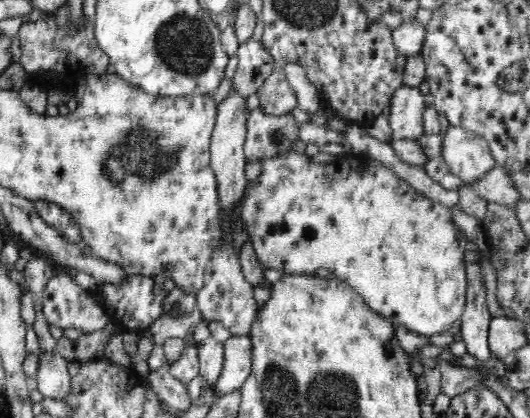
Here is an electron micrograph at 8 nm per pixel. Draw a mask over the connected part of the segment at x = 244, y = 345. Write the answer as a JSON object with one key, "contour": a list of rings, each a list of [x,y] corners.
{"contour":[[[249,336],[233,337],[224,341],[223,367],[213,389],[222,395],[240,390],[251,371],[251,340]]]}

